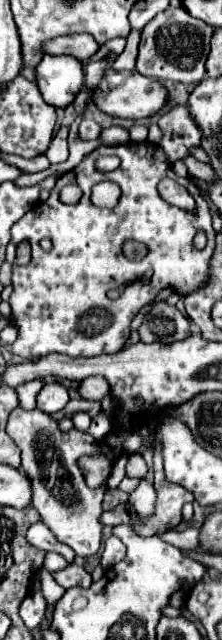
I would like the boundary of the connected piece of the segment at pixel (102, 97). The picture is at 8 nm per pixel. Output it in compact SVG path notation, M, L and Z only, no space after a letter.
M108 70L100 86L92 92L92 102L106 114L118 116L118 118L130 118L130 120L140 120L140 118L150 118L156 112L160 112L166 102L168 102L168 90L154 78L142 76L138 70Z

